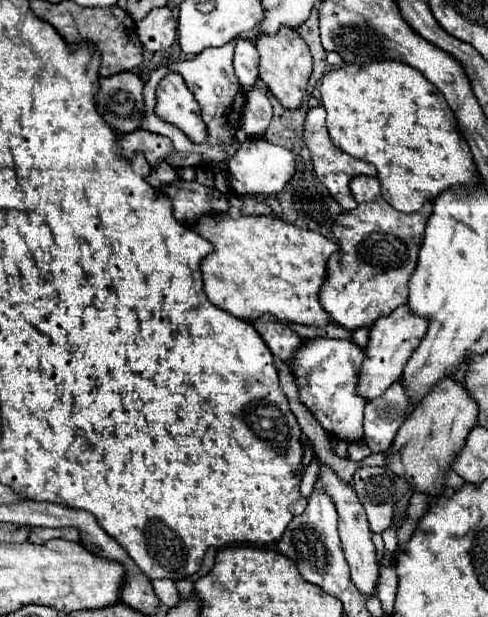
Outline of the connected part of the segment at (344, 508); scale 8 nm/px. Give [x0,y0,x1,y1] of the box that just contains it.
[315,463,379,597]

